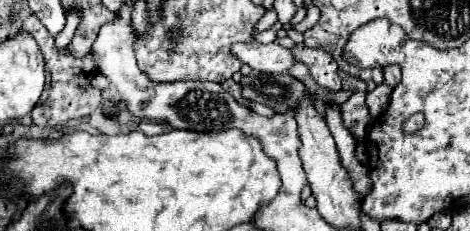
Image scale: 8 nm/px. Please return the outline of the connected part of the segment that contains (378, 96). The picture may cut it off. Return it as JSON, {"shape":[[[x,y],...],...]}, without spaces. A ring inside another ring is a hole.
{"shape":[[[380,84],[380,86],[376,86],[374,92],[368,92],[368,96],[366,96],[366,104],[368,104],[368,108],[370,108],[372,118],[378,118],[378,116],[386,110],[390,92],[392,92],[392,88],[390,88],[388,84]]]}

